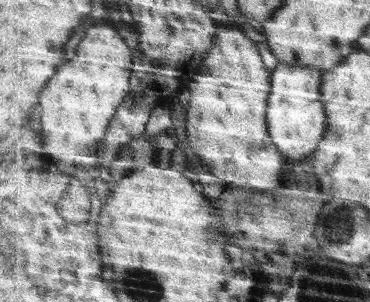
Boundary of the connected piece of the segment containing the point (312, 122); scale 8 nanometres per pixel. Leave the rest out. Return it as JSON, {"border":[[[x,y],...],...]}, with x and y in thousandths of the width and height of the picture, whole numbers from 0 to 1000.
{"border":[[[757,205],[738,242],[741,295],[730,318],[727,407],[738,467],[776,526],[795,540],[824,533],[849,507],[878,454],[886,424],[878,315],[870,311],[878,232],[868,219],[830,219],[803,205]]]}

